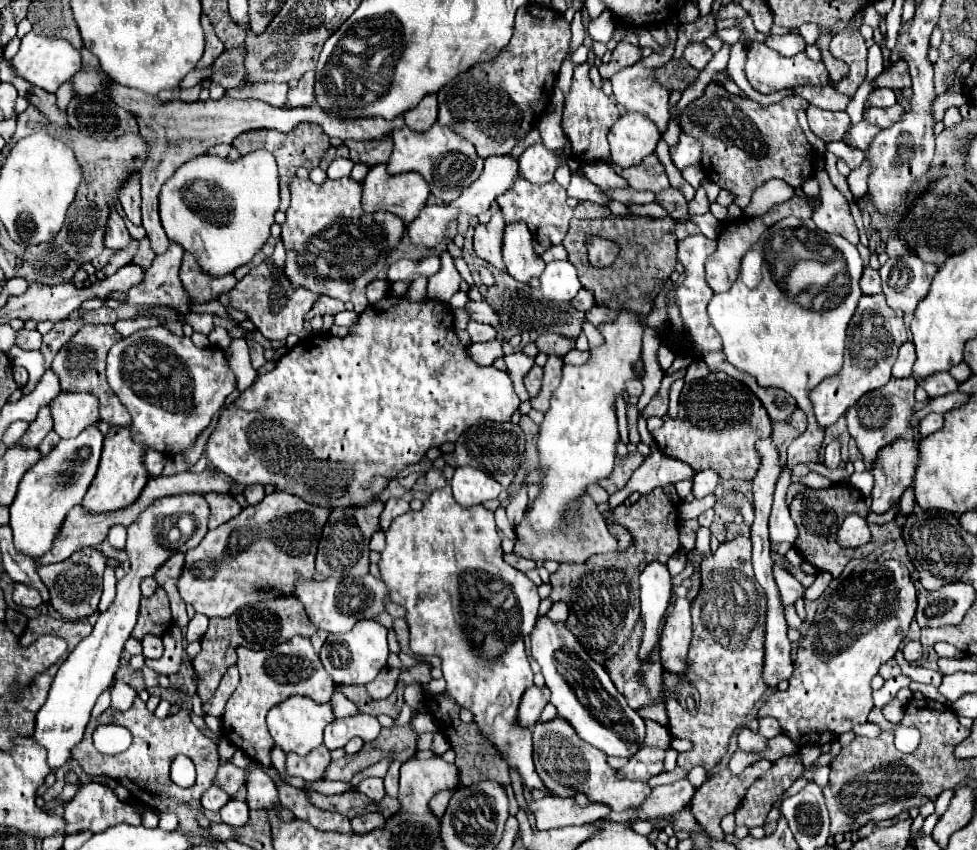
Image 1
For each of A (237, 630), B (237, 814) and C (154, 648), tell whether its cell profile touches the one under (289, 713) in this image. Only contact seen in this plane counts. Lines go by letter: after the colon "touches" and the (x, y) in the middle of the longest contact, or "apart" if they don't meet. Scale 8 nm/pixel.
A: apart
B: apart
C: apart

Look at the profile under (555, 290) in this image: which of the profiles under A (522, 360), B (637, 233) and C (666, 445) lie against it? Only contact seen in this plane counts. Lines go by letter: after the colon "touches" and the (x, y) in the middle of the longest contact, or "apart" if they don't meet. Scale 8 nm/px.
A: apart
B: touches (576, 272)
C: apart

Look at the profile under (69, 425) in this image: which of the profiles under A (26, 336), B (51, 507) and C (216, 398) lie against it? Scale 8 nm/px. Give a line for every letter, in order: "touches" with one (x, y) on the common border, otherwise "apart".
A: apart
B: touches (79, 433)
C: apart

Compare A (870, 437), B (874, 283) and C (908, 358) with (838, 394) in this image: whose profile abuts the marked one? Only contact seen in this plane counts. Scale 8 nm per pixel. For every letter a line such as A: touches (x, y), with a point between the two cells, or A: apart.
A: touches (868, 392)
B: touches (872, 294)
C: touches (895, 358)

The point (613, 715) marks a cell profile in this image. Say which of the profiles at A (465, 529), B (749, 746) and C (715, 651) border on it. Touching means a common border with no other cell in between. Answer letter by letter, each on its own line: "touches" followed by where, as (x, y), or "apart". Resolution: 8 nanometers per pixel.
A: touches (534, 626)
B: apart
C: apart

